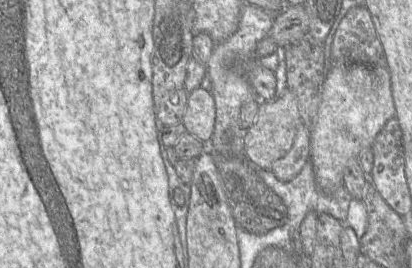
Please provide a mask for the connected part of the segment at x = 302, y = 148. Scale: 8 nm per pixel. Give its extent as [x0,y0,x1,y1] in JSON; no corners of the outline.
[271,120,310,182]

